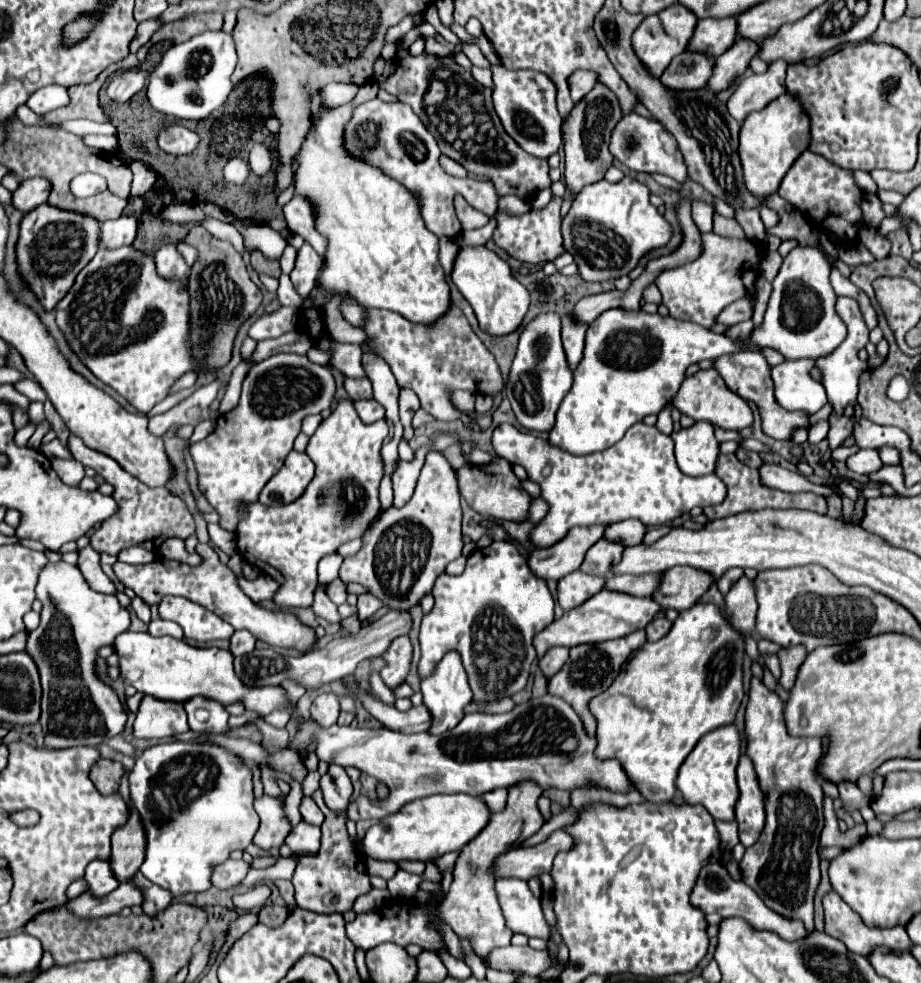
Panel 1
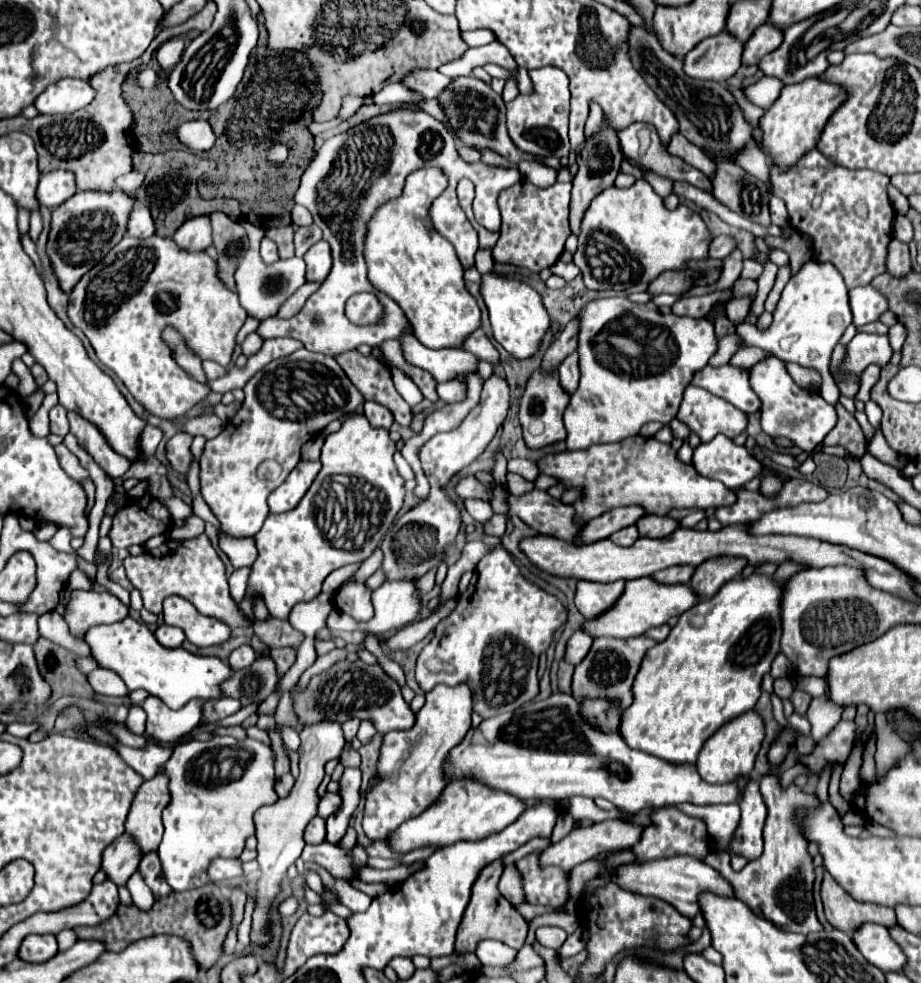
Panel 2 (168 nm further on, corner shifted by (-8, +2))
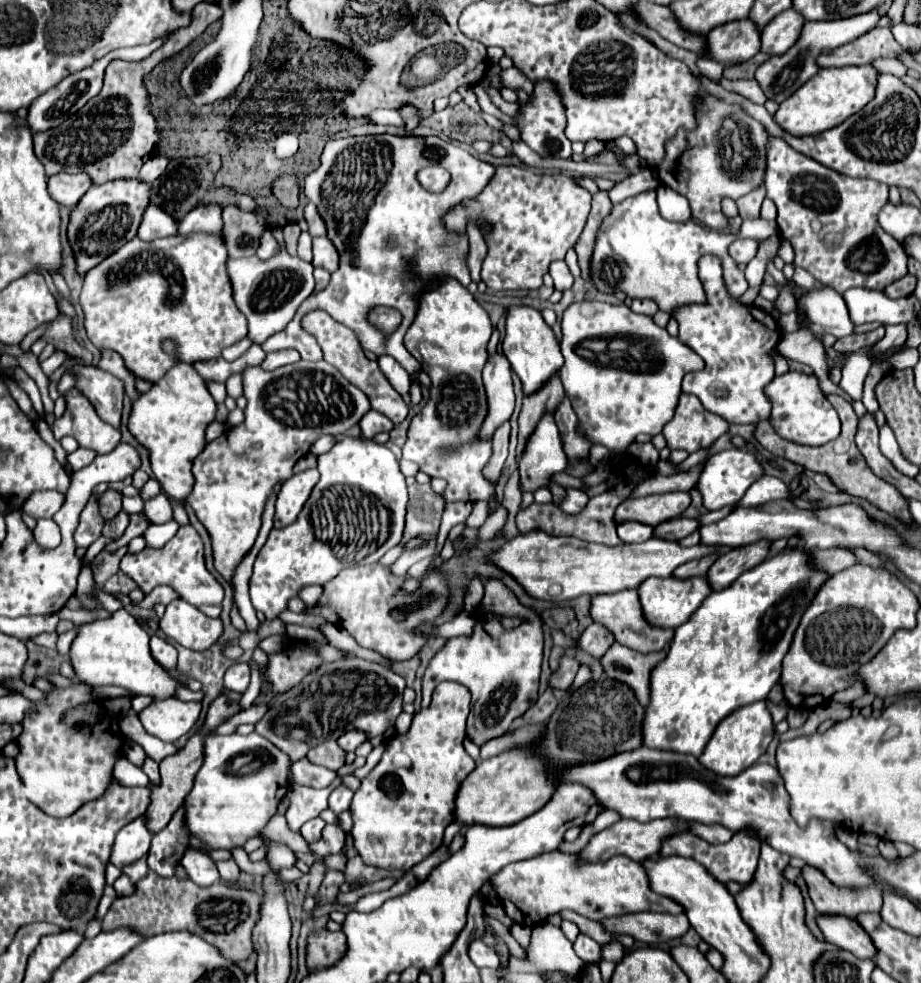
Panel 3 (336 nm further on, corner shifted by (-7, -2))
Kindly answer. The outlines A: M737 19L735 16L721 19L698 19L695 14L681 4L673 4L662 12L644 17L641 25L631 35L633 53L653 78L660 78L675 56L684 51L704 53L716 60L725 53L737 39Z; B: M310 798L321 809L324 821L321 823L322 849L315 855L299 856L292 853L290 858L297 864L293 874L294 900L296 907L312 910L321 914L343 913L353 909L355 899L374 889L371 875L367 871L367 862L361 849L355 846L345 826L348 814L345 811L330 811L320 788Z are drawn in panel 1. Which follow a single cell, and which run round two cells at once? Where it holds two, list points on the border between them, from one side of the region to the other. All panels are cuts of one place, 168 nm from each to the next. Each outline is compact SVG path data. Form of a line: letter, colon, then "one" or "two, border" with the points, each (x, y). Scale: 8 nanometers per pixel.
A: two, border (697, 18), (693, 31), (684, 47), (685, 50)
B: one

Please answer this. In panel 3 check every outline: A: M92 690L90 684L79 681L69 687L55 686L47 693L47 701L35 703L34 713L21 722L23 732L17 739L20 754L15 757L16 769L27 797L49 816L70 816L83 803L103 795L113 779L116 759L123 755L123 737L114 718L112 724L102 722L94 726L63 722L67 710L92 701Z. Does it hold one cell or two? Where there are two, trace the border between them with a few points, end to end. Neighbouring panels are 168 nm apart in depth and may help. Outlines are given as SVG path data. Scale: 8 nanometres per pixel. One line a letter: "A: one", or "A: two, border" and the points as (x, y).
A: one

